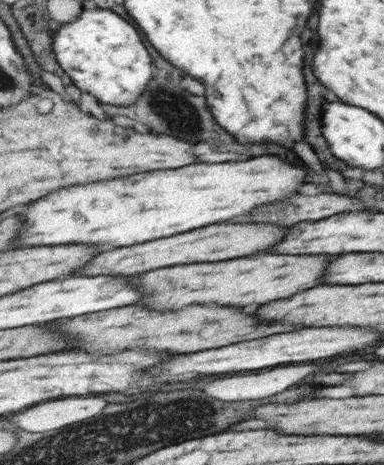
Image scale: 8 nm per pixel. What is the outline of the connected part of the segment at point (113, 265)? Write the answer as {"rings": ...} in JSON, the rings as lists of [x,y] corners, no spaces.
{"rings":[[[213,225],[213,227],[203,227],[197,231],[189,231],[189,233],[181,233],[175,235],[173,239],[157,239],[153,243],[143,243],[139,247],[123,247],[117,251],[109,251],[99,255],[97,259],[93,259],[89,263],[89,267],[85,265],[81,269],[81,275],[137,275],[137,273],[147,273],[153,269],[163,269],[169,265],[185,265],[185,263],[209,263],[209,261],[227,261],[227,259],[237,259],[237,257],[245,257],[257,251],[263,251],[275,243],[281,241],[281,237],[285,235],[285,229],[281,227],[273,227],[273,225]]]}

